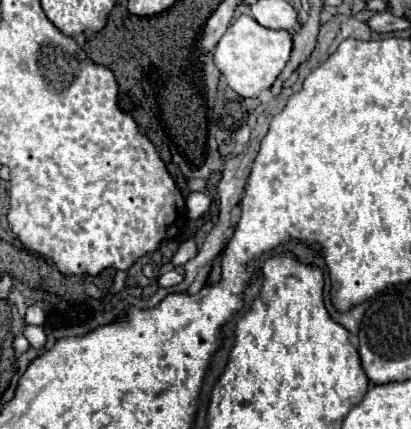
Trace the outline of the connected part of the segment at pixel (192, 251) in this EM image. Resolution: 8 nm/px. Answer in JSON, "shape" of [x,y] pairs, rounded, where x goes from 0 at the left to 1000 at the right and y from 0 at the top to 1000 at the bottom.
{"shape":[[[462,557],[462,562],[453,562],[453,566],[438,571],[438,580],[428,585],[428,594],[418,599],[418,618],[423,618],[423,622],[443,622],[443,618],[453,618],[472,594],[477,594],[477,566],[472,566],[472,557]]]}

